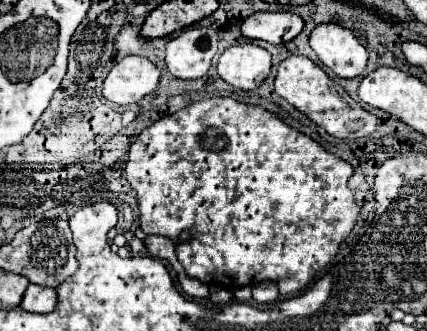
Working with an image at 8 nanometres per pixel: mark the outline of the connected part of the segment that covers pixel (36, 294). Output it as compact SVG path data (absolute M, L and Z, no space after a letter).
M30 284L26 294L24 294L24 300L22 300L22 308L26 312L40 312L40 314L48 314L56 308L56 302L58 302L58 294L56 290L52 288L44 288L44 286L36 286L36 284Z

